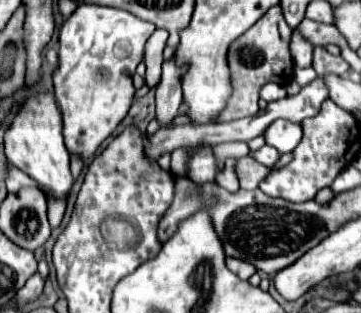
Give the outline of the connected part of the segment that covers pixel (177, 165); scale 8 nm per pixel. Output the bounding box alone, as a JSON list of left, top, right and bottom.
[172,149,186,175]

